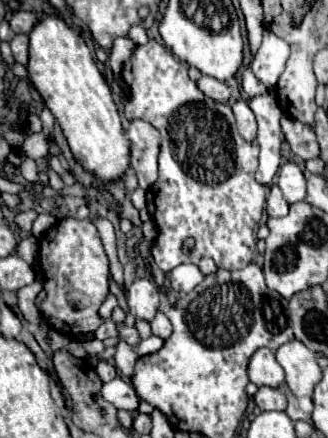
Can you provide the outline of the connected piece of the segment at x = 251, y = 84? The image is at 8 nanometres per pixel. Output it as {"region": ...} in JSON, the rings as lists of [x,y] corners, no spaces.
{"region":[[[245,67],[245,71],[243,71],[243,83],[241,85],[249,97],[255,97],[261,93],[261,89],[267,89],[267,87],[263,87],[263,83],[259,83],[259,79],[255,79],[255,75],[249,67]]]}

